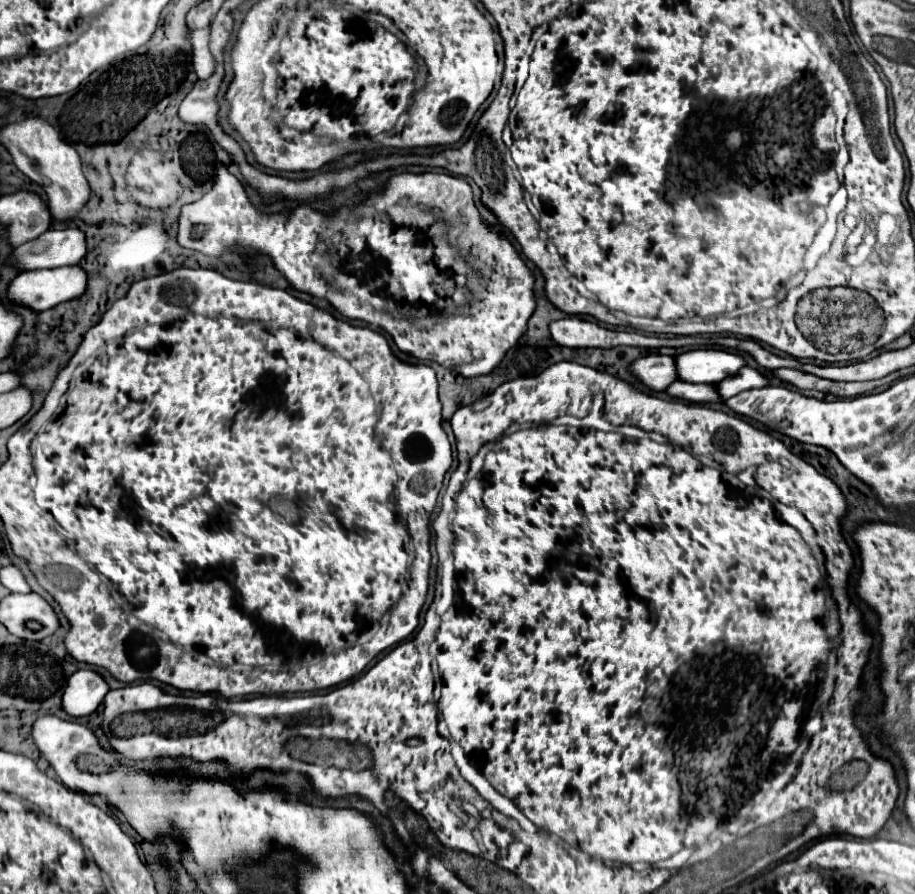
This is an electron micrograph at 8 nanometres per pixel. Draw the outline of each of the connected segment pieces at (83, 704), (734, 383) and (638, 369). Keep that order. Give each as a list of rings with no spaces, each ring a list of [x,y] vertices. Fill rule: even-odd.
[[[78,670],[70,680],[66,680],[66,688],[62,692],[62,710],[72,718],[92,714],[104,700],[108,692],[108,684],[94,670]]]
[[[740,368],[740,372],[736,372],[734,376],[726,376],[726,380],[720,380],[716,386],[716,392],[720,396],[720,400],[728,400],[730,396],[742,392],[742,390],[750,390],[750,388],[762,388],[766,386],[768,380],[754,368]]]
[[[644,356],[634,360],[628,366],[628,372],[632,376],[636,376],[644,386],[648,386],[650,390],[664,390],[668,388],[668,384],[672,384],[676,378],[674,372],[674,358],[670,356]]]

